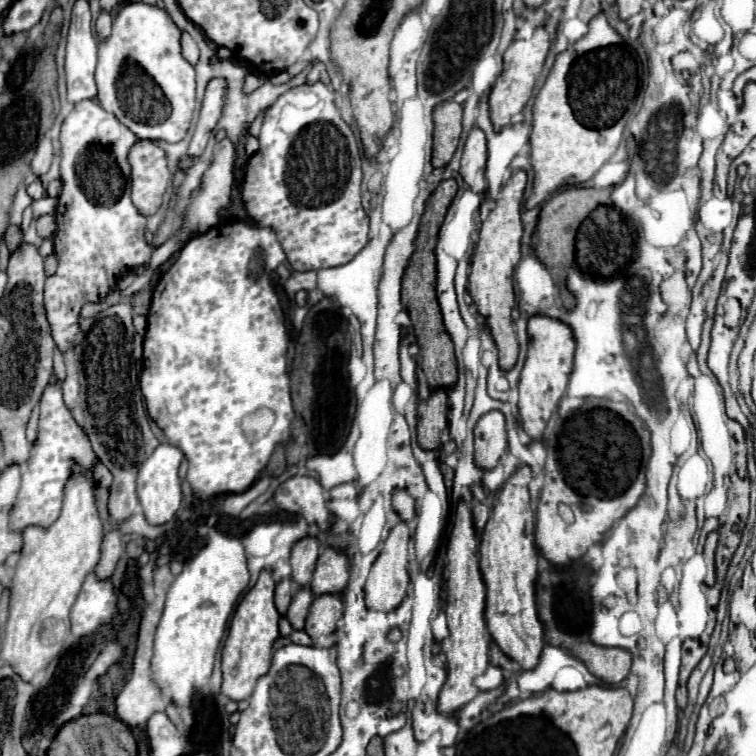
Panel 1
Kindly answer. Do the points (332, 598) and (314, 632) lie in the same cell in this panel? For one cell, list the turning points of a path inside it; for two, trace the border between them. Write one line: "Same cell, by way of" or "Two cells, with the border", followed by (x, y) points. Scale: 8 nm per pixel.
Same cell, by way of (322, 617)

